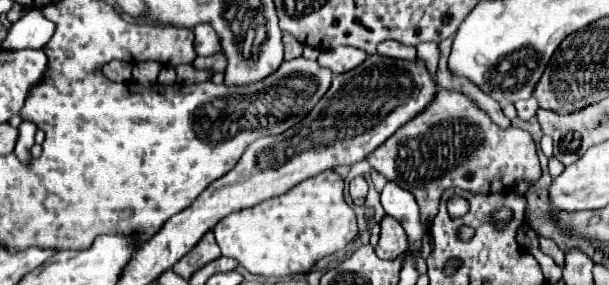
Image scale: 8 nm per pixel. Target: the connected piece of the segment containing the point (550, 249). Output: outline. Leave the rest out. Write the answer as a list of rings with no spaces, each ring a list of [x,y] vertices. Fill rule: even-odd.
[[[539,238],[539,246],[541,246],[541,250],[547,254],[547,256],[551,256],[561,268],[563,268],[563,262],[565,262],[565,254],[557,248],[557,244],[555,242],[551,242],[551,240],[547,240],[547,238]]]

